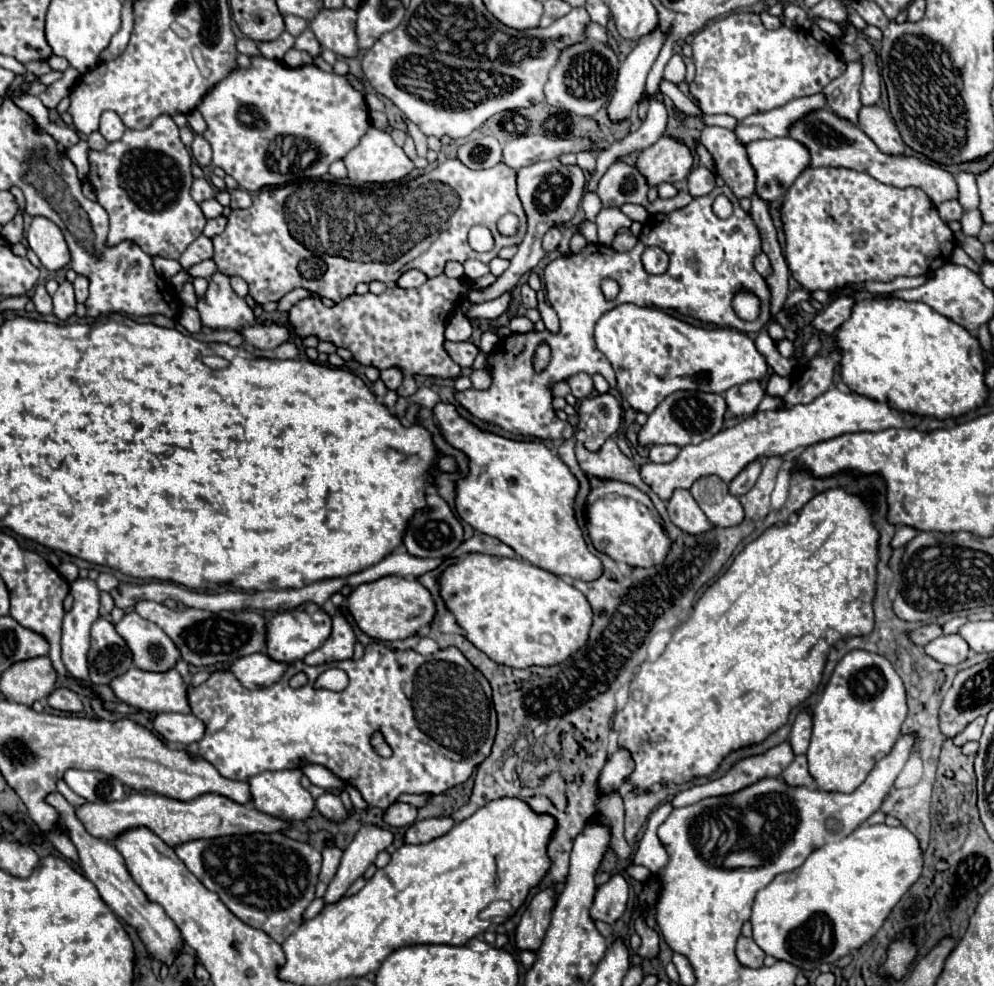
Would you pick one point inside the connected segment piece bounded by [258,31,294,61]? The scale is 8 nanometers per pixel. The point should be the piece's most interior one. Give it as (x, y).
(275, 49)

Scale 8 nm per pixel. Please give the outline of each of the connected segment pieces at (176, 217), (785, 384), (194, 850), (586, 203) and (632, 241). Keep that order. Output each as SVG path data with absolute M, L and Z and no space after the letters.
M170 115L156 117L152 125L142 131L126 129L124 137L120 141L110 143L104 151L90 151L88 161L90 161L90 183L96 191L98 203L110 215L110 233L106 239L108 247L114 247L122 241L134 241L144 253L152 257L158 255L166 259L178 259L182 251L198 235L202 235L206 217L200 205L190 197L190 183L194 179L190 173L192 155L180 141L178 125Z
M769 377L767 381L766 393L778 397L784 397L790 390L792 381L790 379L780 379L780 377Z
M250 833L228 835L216 839L196 839L174 847L174 853L186 863L186 867L204 883L206 889L220 895L222 903L246 925L264 931L276 943L284 943L302 923L302 913L314 899L314 887L322 867L322 855L308 843L294 841L284 833Z
M586 193L584 199L582 199L582 209L586 213L586 219L588 221L594 221L596 215L598 215L598 211L602 209L602 203L600 203L598 195L596 193Z
M628 231L628 233L616 235L616 239L612 241L612 247L614 247L616 251L630 251L636 243L638 243L638 239Z

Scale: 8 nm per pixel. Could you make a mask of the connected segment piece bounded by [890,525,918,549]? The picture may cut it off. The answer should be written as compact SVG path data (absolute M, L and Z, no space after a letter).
M906 525L898 527L898 529L896 529L896 535L894 535L894 537L892 537L892 541L890 541L892 549L906 545L910 539L914 539L914 535L916 535L916 533L918 533L918 531L914 531L912 527L906 527Z

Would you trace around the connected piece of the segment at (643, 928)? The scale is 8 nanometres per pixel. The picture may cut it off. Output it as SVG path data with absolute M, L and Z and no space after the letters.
M642 919L636 921L636 933L640 935L641 945L638 955L642 959L654 959L659 952L660 937L657 931L647 926Z

